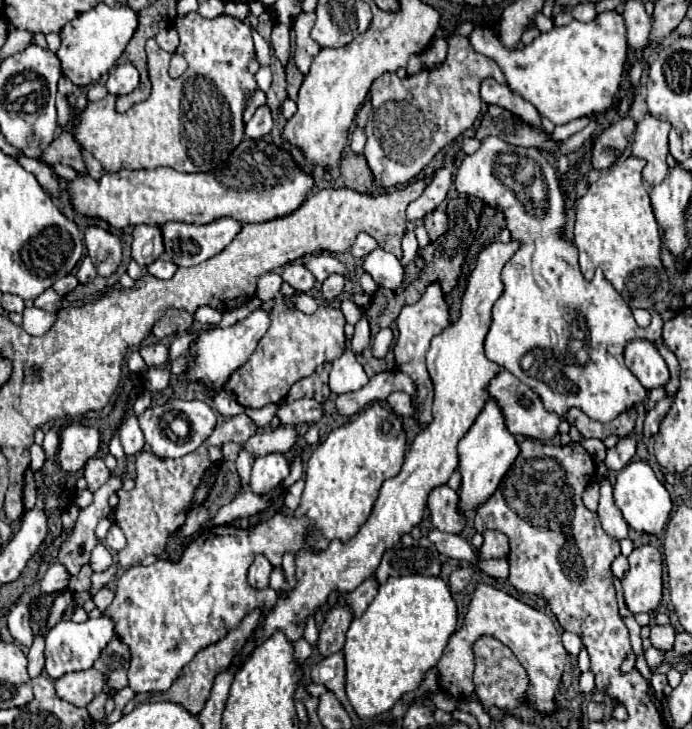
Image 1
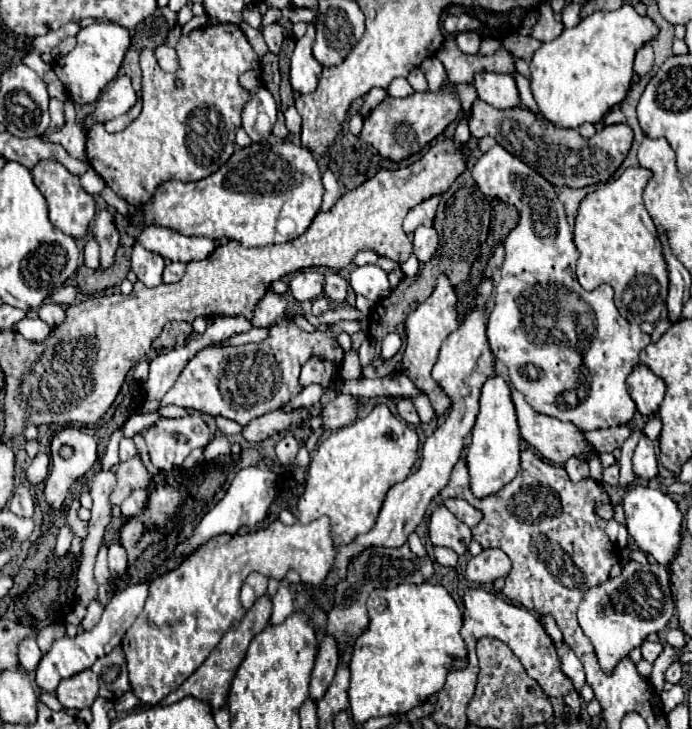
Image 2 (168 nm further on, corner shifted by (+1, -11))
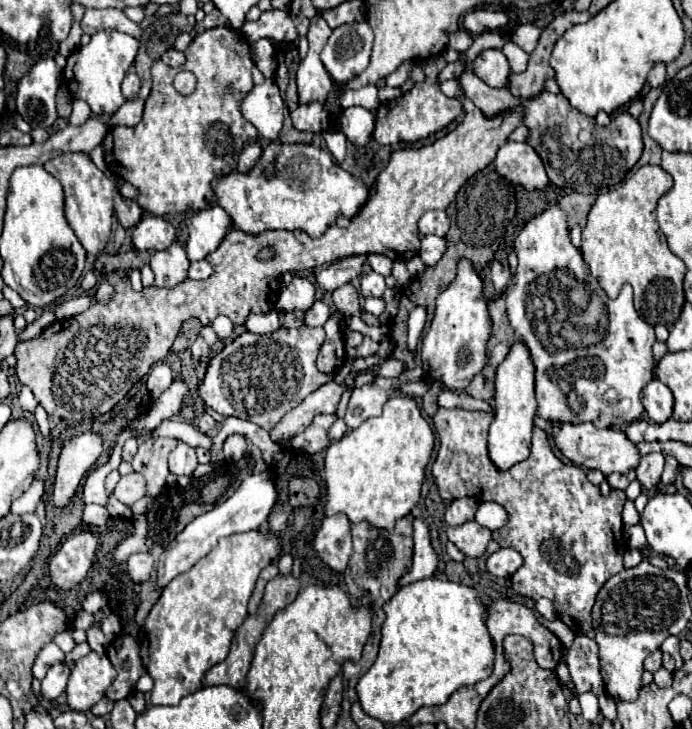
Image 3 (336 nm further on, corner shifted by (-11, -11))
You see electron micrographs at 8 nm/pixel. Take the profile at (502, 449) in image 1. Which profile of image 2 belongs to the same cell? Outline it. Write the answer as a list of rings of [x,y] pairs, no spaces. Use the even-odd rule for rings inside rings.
[[[494,375],[482,387],[480,413],[466,447],[466,463],[470,469],[470,487],[476,497],[496,493],[510,483],[520,469],[520,431],[516,423],[516,409],[510,395],[510,385],[502,375]]]

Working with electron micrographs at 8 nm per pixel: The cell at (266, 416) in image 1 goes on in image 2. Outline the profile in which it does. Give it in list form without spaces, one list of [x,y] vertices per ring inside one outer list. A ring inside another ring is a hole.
[[[312,383],[312,385],[308,385],[300,395],[296,395],[288,405],[284,405],[282,409],[296,409],[296,407],[312,407],[314,403],[318,403],[320,401],[320,397],[326,393],[328,389],[326,387],[320,387],[318,383]]]

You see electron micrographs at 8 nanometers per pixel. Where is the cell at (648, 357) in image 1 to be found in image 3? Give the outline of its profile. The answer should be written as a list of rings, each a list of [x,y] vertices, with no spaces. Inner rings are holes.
[[[652,379],[644,389],[642,389],[642,405],[646,409],[646,415],[654,421],[654,423],[664,423],[672,417],[672,407],[674,407],[674,395],[672,391],[660,381],[660,379]]]

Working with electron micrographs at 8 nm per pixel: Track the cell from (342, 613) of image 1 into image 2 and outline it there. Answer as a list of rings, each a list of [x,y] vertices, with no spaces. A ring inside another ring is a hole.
[[[326,635],[320,641],[316,665],[312,671],[312,681],[310,681],[310,699],[312,701],[318,703],[324,697],[324,693],[328,691],[328,687],[334,679],[336,667],[338,667],[338,647],[336,647],[334,637]]]

